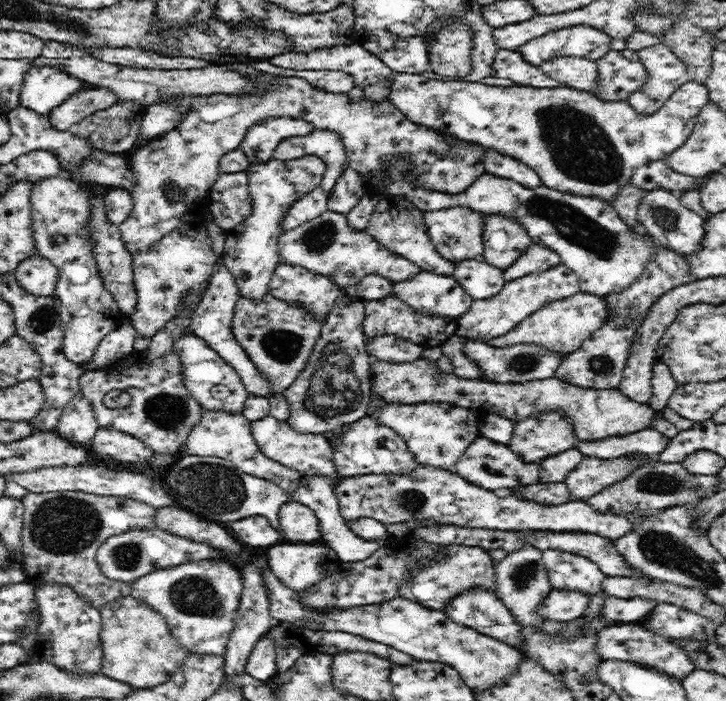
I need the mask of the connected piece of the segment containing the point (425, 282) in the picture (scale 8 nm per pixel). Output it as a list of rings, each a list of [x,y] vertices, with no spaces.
[[[418,271],[399,280],[394,292],[407,304],[427,314],[460,318],[473,304],[473,298],[453,275],[434,271]]]

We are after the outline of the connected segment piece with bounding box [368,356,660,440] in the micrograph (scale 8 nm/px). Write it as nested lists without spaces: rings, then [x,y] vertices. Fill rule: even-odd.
[[[418,357],[409,361],[390,361],[384,359],[370,359],[370,392],[372,396],[389,403],[413,403],[446,401],[455,405],[471,408],[475,412],[486,411],[500,414],[514,420],[516,417],[526,416],[536,409],[564,409],[572,423],[579,440],[600,440],[610,435],[624,436],[652,427],[652,422],[658,419],[659,411],[652,408],[648,402],[640,403],[622,396],[617,389],[596,391],[581,388],[571,383],[564,383],[555,377],[531,381],[530,383],[498,383],[484,379],[467,380],[443,372],[437,360],[430,357]]]

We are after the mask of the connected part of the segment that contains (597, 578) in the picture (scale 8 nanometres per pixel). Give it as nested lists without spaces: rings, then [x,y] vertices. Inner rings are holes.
[[[543,551],[545,571],[554,591],[567,591],[591,597],[604,587],[605,575],[595,562],[566,551]]]

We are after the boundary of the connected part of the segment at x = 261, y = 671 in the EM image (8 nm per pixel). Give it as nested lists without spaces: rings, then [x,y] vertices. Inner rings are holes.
[[[265,635],[252,649],[249,657],[244,663],[244,670],[248,679],[268,681],[276,674],[275,663],[276,648],[271,644],[271,640]]]

